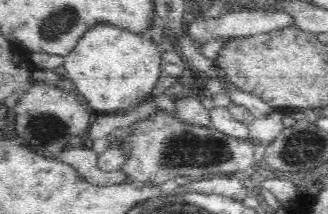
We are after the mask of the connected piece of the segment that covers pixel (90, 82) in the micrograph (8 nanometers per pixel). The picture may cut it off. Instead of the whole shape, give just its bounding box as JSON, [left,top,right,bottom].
[63,23,161,114]

